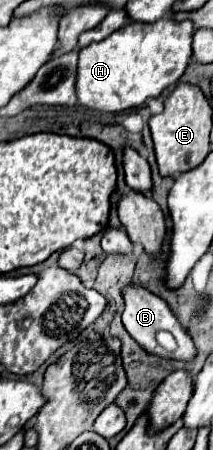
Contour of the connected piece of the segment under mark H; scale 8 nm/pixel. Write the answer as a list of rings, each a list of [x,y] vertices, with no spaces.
[[[165,17],[155,23],[127,23],[125,27],[111,33],[107,39],[81,49],[79,71],[77,71],[79,105],[105,113],[119,113],[143,105],[149,97],[159,97],[165,87],[179,81],[179,77],[185,73],[193,55],[193,47],[191,47],[193,33],[195,27],[191,21],[171,21],[169,17]]]

